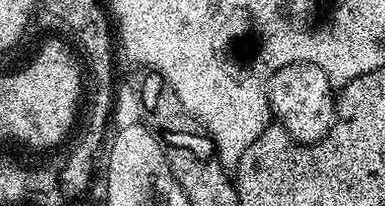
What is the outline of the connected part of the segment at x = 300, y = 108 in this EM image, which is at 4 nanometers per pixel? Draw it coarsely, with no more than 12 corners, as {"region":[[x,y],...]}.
{"region":[[299,62],[269,78],[273,117],[300,145],[336,119],[322,68]]}

